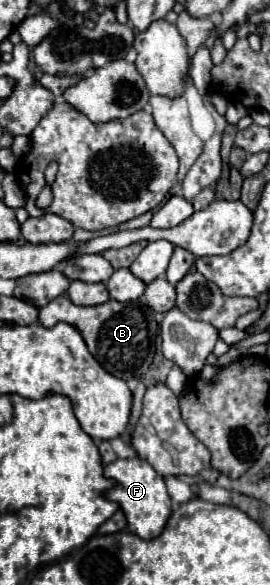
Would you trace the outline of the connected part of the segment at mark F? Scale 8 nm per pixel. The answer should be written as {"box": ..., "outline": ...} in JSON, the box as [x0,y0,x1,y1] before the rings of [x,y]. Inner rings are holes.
{"box":[104,457,172,539],"outline":[[[138,457],[116,459],[114,463],[104,467],[104,477],[116,481],[116,485],[106,491],[106,499],[116,501],[122,507],[130,533],[138,535],[140,539],[158,537],[162,533],[162,527],[166,525],[166,519],[170,517],[172,501],[166,491],[164,479],[152,469],[152,465],[148,465],[146,461],[142,461]]]}

